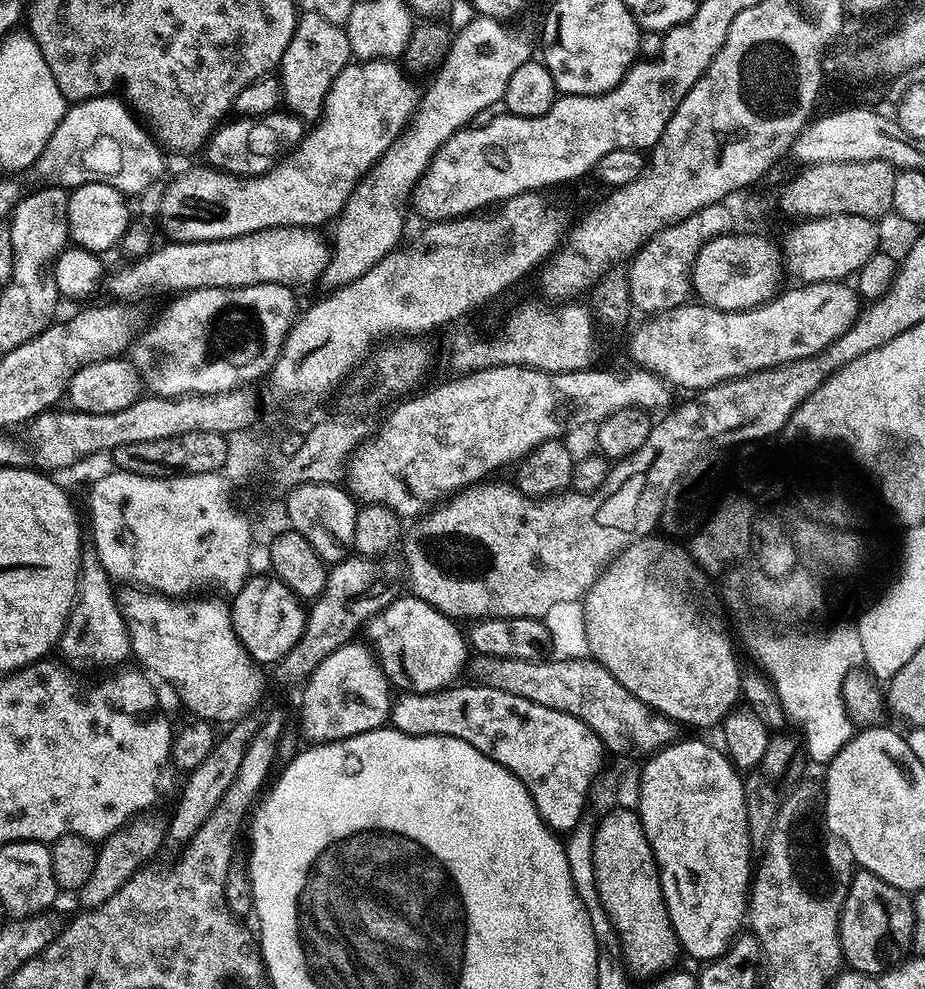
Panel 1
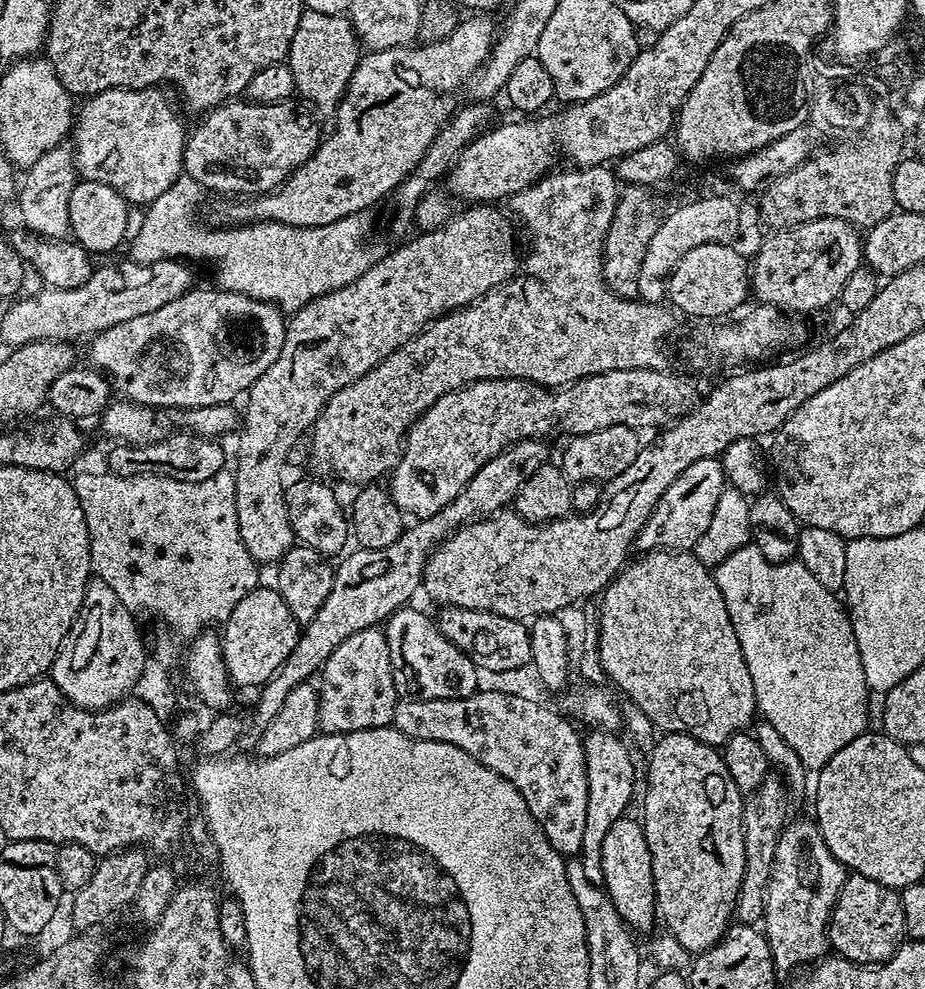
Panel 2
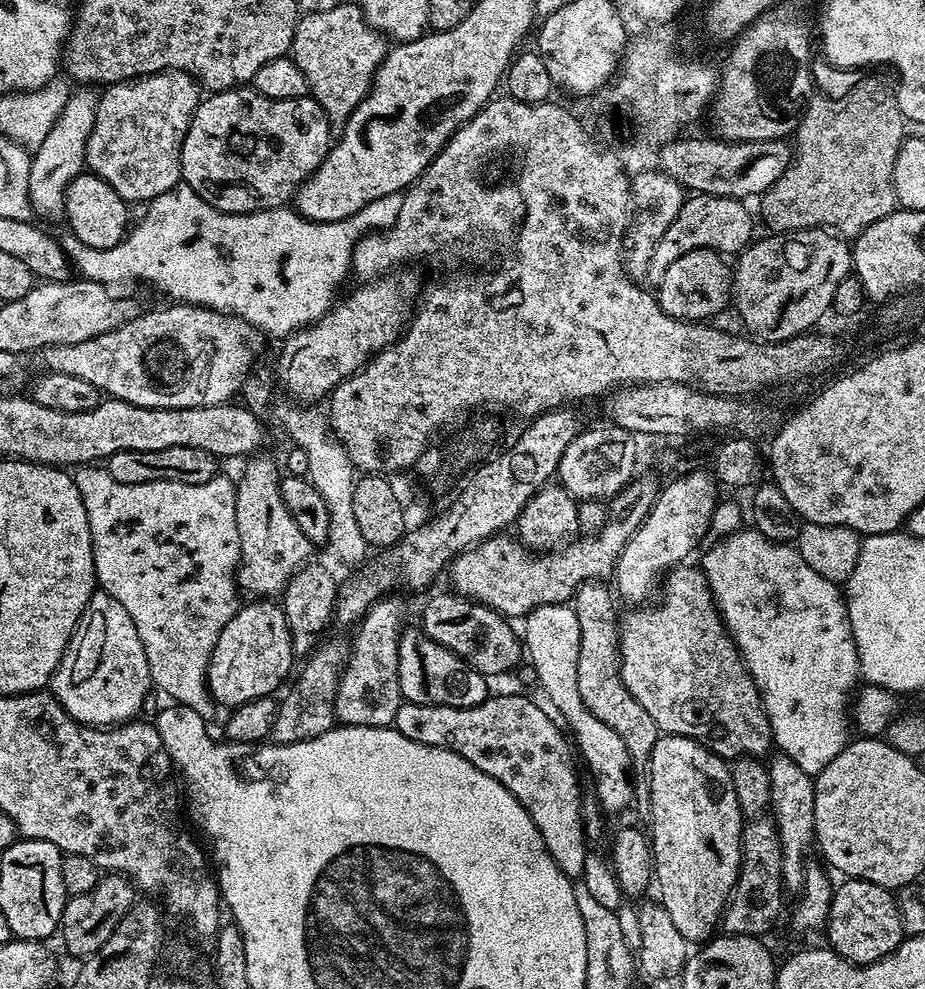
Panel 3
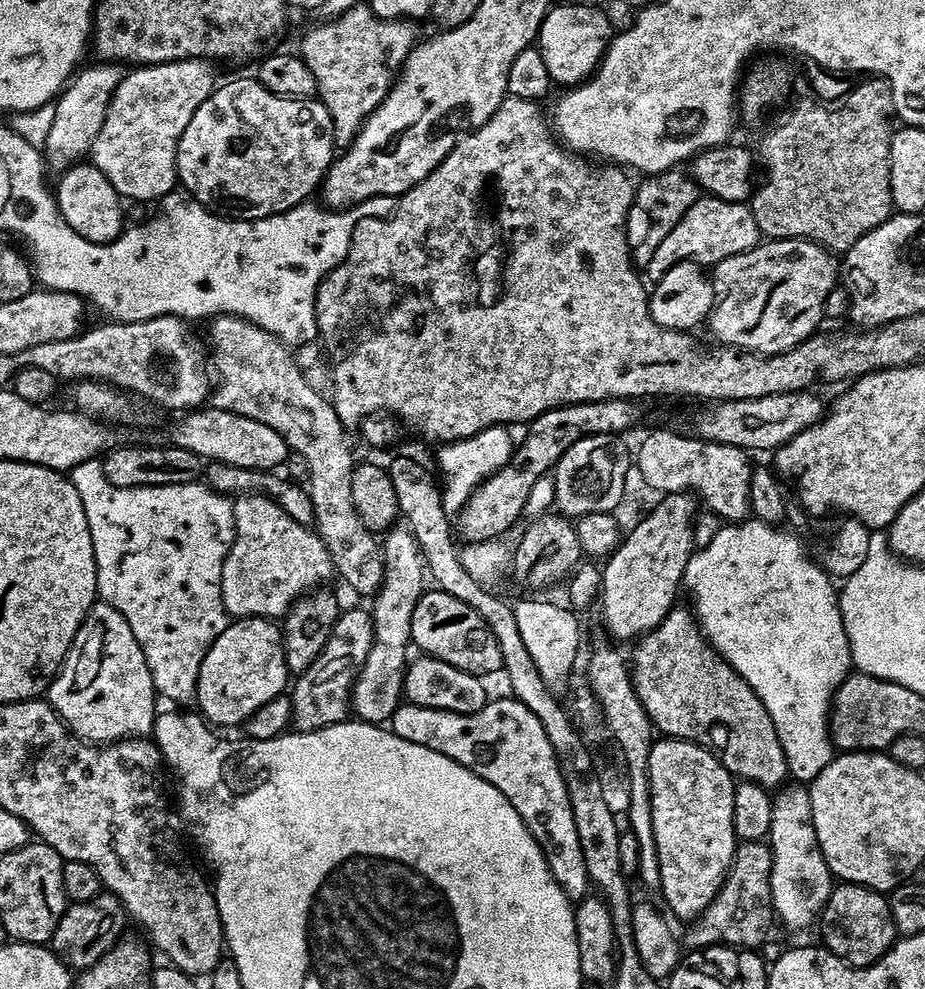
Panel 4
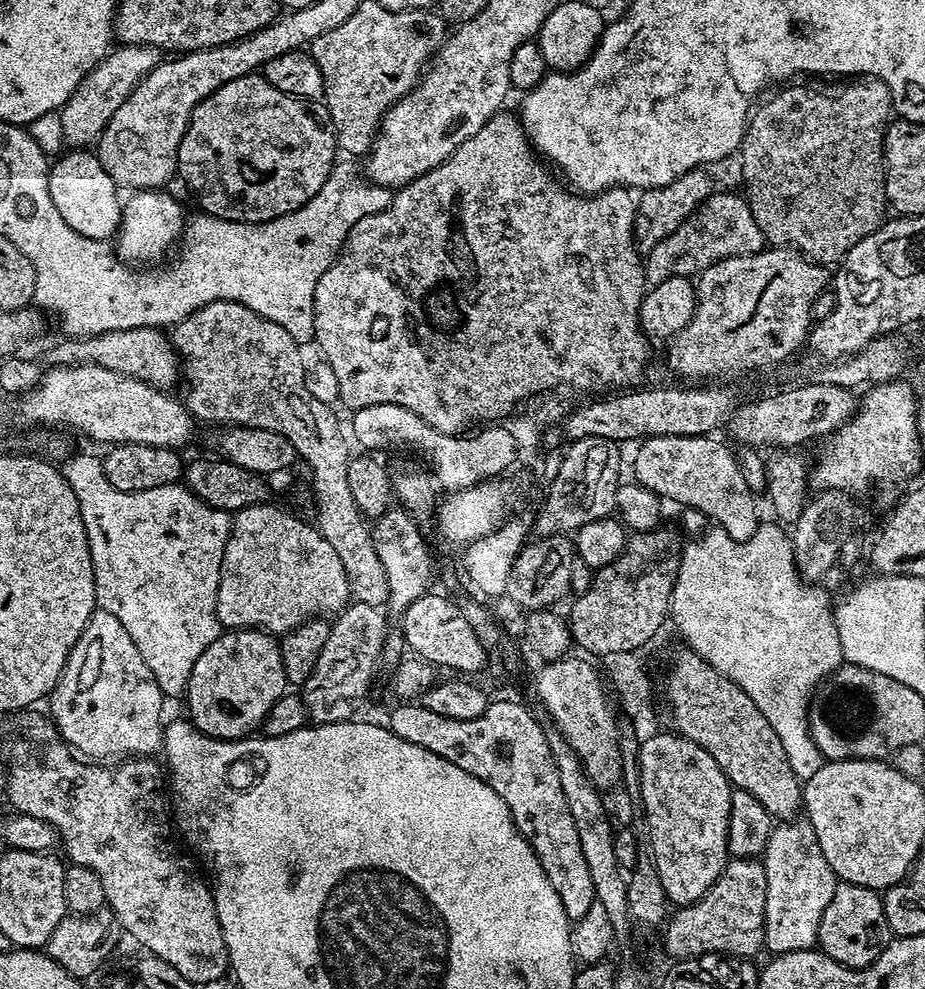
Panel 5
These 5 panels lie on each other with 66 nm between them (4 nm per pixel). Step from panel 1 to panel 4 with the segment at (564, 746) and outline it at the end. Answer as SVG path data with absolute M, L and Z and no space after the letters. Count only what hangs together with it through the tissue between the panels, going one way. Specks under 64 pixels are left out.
M515 698L489 700L482 710L470 714L404 702L393 714L390 728L398 738L438 750L438 754L446 754L446 758L466 766L478 774L478 778L486 778L490 786L502 790L510 806L514 806L522 822L526 822L530 834L540 843L550 874L554 874L568 899L579 902L589 895L589 876L559 760L542 722L538 722L522 701Z

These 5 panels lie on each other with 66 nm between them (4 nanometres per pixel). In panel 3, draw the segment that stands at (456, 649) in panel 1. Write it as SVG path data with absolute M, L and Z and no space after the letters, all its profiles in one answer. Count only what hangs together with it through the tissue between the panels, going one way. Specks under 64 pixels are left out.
M405 627L398 642L398 682L400 683L401 697L409 704L433 704L434 706L454 706L455 708L469 708L478 706L489 699L485 676L476 672L457 654L451 652L438 642L434 642L419 627Z

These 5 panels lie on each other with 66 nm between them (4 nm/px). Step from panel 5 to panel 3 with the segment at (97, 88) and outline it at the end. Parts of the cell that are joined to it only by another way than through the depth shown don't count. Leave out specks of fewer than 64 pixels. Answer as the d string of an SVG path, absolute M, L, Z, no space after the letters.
M80 86L75 90L77 92L72 92L65 106L62 107L62 112L59 114L53 129L50 130L50 134L46 135L32 156L30 202L32 203L32 211L37 217L63 217L66 190L70 186L70 182L74 182L74 178L86 168L86 146L90 138L90 130L96 121L98 96L88 86Z

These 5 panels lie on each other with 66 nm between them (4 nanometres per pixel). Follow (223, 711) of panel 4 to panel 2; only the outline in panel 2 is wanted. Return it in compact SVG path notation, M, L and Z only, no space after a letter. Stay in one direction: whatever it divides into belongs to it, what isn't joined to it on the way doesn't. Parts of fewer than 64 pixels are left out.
M258 586L234 606L230 618L222 625L222 647L224 661L233 685L259 689L286 662L290 650L302 634L301 625L296 623L290 606L275 587Z

